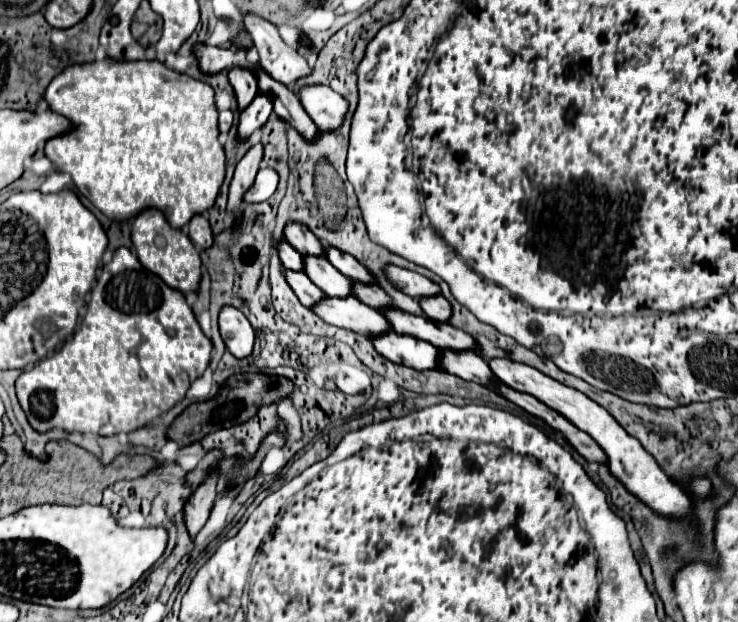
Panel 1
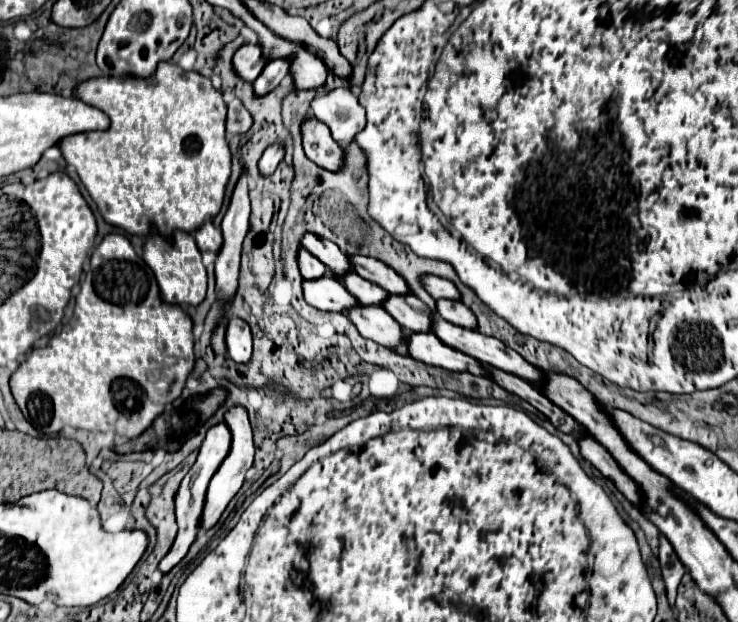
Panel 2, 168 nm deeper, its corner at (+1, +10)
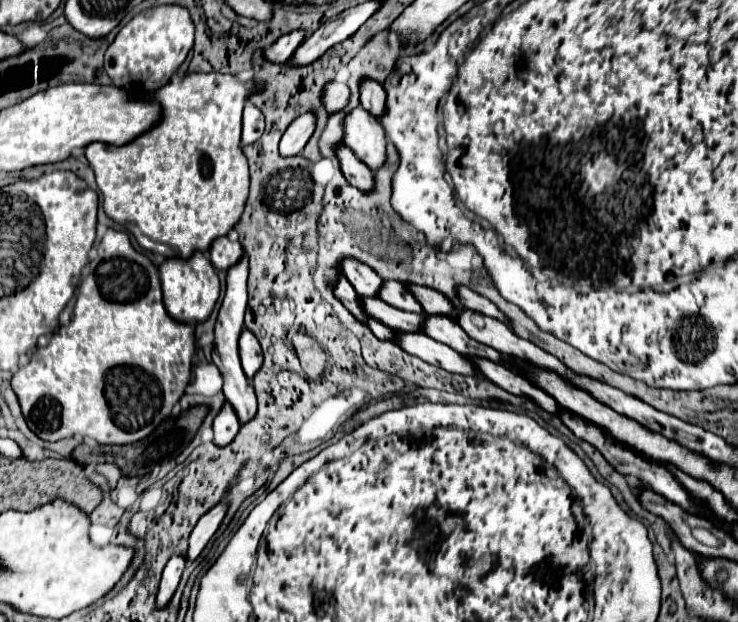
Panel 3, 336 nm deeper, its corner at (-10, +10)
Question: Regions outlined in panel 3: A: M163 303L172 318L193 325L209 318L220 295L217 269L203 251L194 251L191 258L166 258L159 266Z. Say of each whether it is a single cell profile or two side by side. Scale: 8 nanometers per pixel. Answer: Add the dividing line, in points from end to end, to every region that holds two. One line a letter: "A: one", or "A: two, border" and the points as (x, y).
A: one

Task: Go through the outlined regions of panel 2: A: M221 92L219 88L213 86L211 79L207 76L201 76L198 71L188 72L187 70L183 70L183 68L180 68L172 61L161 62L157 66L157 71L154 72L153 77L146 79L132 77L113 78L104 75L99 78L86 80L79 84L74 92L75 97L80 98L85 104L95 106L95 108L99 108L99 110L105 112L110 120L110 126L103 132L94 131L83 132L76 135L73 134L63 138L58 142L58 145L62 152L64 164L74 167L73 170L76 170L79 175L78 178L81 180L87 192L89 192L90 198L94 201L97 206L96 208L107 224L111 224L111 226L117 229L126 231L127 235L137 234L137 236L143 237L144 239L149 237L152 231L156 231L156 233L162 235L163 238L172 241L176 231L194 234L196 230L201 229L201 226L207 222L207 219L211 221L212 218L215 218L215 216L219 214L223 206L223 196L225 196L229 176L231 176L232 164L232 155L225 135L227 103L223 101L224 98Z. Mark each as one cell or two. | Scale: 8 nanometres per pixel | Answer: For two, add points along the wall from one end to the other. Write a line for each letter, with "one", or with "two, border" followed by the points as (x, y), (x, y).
A: one

